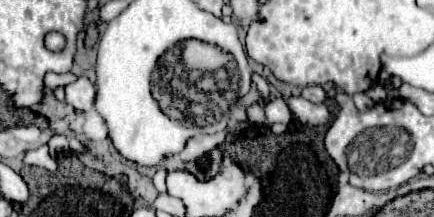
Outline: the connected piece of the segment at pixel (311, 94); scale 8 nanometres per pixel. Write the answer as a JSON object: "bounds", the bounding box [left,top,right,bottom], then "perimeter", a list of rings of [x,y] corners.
{"bounds":[302,85,326,103],"perimeter":[[[310,85],[310,87],[302,89],[302,97],[308,99],[308,101],[312,101],[312,103],[324,103],[326,91],[320,85]]]}

